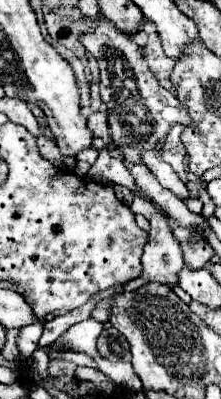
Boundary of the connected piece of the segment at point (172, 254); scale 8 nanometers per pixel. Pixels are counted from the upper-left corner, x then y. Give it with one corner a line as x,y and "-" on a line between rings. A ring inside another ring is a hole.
133,193
131,211
133,213
143,213
149,219
149,223
151,223
151,231
149,231
149,241
147,241
143,257
141,257
143,275
139,279
135,279
135,281
129,281
125,285
125,291
135,291
135,289
139,289
141,285
145,285
149,281
159,281
159,283
165,283
165,285
175,285
177,283
177,273
183,269
185,261
183,261
183,253
181,253
181,243
175,239
175,235
173,235
173,231
169,227
169,217
163,215
153,203
149,203
147,199
143,199
137,193

